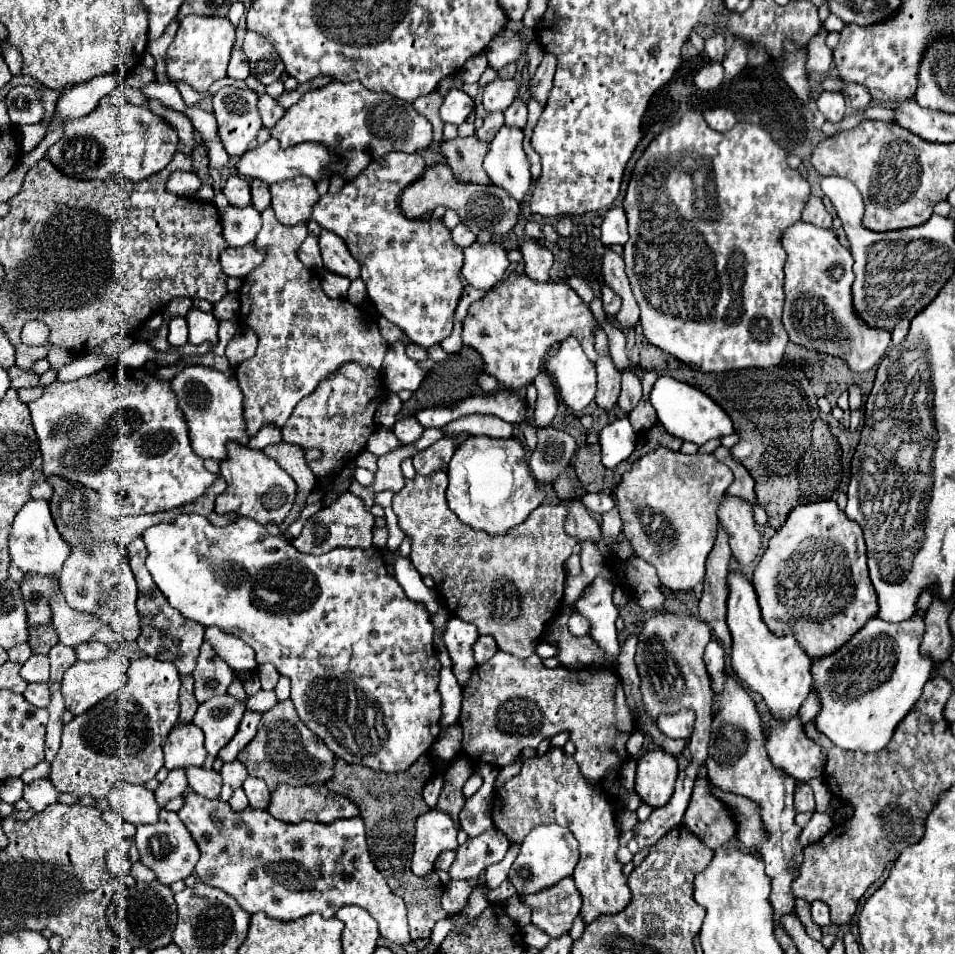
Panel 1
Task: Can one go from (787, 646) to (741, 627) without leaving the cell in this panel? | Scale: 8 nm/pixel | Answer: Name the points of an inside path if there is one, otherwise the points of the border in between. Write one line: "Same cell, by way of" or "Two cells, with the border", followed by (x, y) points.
Same cell, by way of (777, 645)

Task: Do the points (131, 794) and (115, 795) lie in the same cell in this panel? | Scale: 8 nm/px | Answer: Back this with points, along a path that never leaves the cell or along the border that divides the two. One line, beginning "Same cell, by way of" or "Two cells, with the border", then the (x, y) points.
Same cell, by way of (123, 794)

